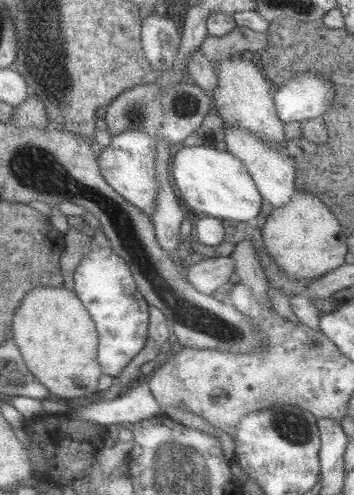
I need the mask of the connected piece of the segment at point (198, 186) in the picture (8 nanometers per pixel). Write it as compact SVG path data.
M184 146L175 155L172 167L175 186L181 191L182 200L186 203L187 208L193 208L197 212L197 216L219 218L224 222L253 224L261 213L263 197L244 162L229 151L208 146Z

